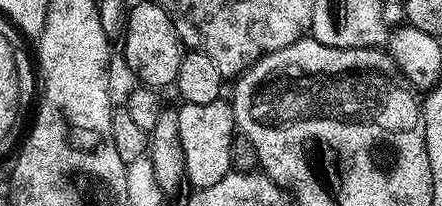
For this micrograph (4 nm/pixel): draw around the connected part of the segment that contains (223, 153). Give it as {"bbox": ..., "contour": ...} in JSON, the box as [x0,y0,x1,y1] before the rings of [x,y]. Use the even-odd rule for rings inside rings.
{"bbox":[176,99,237,190],"contour":[[[224,99],[214,103],[184,103],[176,109],[176,114],[186,181],[192,184],[193,190],[214,187],[214,183],[232,172],[230,143],[237,128],[231,104]]]}

